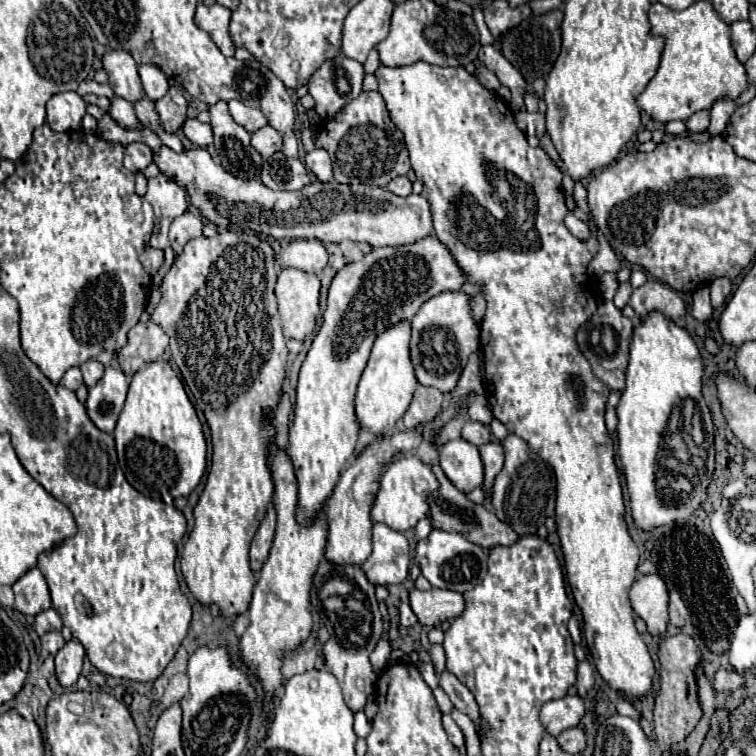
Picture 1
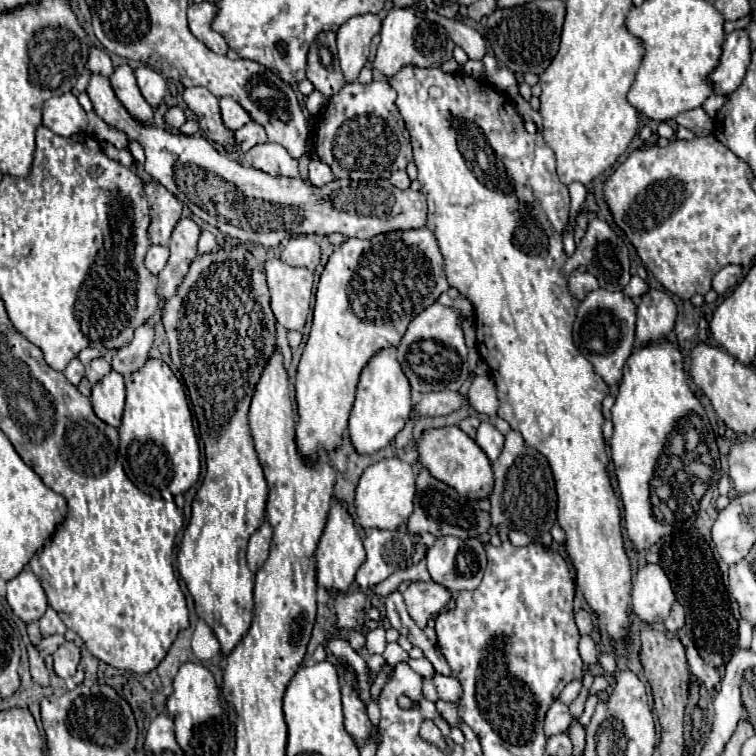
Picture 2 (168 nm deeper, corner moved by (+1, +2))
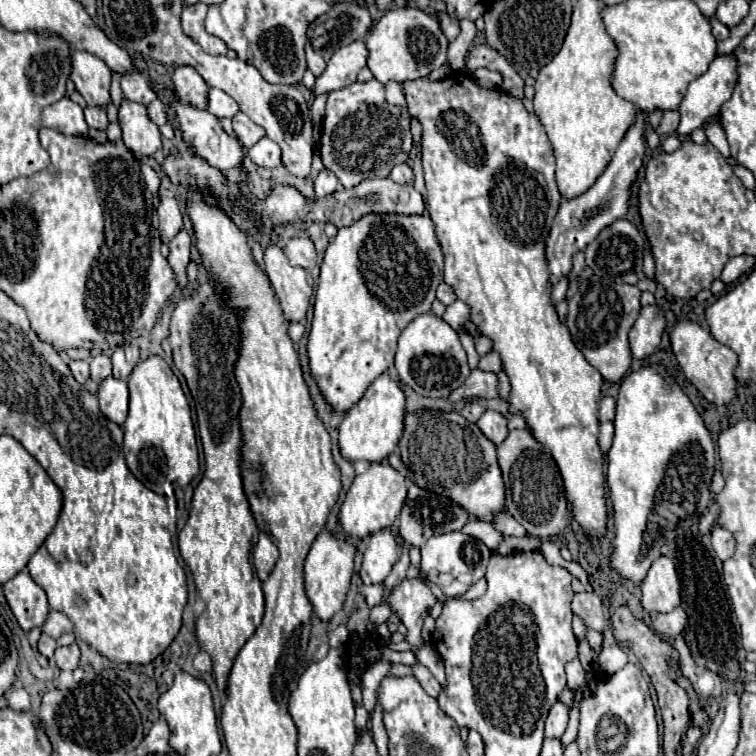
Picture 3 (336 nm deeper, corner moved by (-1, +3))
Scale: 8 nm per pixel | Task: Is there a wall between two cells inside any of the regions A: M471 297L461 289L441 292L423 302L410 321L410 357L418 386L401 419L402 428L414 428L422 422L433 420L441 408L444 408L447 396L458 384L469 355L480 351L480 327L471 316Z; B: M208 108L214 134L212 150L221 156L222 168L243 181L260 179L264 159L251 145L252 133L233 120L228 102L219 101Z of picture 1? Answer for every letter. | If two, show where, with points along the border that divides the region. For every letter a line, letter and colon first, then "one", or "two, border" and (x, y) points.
A: two, border (418, 383), (437, 387), (446, 396)
B: one

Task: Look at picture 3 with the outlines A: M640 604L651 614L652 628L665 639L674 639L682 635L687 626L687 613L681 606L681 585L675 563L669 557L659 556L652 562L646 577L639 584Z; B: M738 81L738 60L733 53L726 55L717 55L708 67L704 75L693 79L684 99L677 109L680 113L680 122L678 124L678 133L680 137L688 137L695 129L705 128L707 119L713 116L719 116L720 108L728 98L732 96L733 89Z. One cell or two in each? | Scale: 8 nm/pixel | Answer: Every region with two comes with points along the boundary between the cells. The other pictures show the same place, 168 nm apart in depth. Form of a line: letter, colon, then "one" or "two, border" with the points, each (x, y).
A: two, border (680, 606), (676, 606), (669, 612), (653, 612), (651, 614)
B: one

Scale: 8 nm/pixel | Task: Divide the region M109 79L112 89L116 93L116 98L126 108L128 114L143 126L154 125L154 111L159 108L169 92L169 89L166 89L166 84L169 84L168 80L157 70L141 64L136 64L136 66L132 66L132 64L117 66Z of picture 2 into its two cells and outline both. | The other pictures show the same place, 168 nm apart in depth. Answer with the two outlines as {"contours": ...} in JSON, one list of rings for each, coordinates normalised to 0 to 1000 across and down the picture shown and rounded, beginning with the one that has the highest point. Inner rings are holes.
{"contours":[[[[175,85],[155,87],[144,102],[148,118],[159,138],[167,143],[177,159],[189,167],[204,165],[204,146],[188,128],[188,123],[180,112],[176,91]]],[[[180,85],[176,95],[188,128],[206,147],[224,122],[224,118],[220,118],[220,111],[224,111],[222,106],[196,86]]]]}

